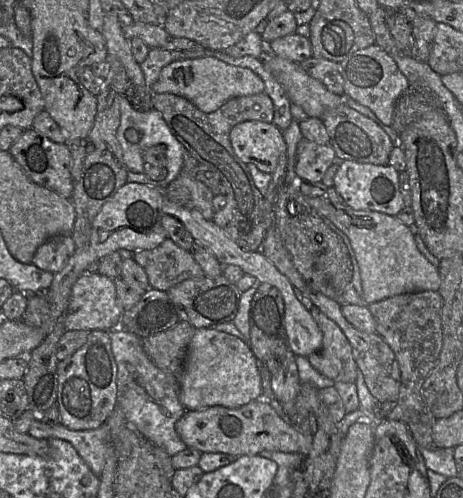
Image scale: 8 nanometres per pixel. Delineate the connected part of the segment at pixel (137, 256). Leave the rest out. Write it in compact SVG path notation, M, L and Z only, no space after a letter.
M168 237L153 249L132 253L132 258L144 269L150 287L156 290L166 292L184 280L204 276L201 267L194 260L190 251L182 249Z

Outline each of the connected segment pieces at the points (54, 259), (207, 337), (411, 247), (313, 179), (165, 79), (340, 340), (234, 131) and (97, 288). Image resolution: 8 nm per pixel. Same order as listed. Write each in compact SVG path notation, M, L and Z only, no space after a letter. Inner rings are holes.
M72 235L54 236L38 247L32 264L39 269L56 274L64 269L75 250Z
M212 328L196 329L191 337L179 377L179 400L186 410L209 406L237 408L262 398L260 362L239 338Z
M305 196L305 199L322 218L328 219L349 237L360 270L363 299L367 304L400 294L439 290L438 267L420 252L414 231L396 216L355 210L344 202L333 202L327 196Z
M303 138L297 145L295 173L300 179L311 183L322 182L336 158L331 144L319 145Z
M201 57L179 59L165 65L151 89L153 94L169 93L184 97L202 112L211 113L232 98L263 93L265 83L246 67L231 65L214 57Z
M312 307L310 313L323 333L323 342L320 350L307 357L309 362L314 369L334 382L356 382L358 367L347 336L318 307Z
M244 121L231 129L229 138L235 154L244 163L252 163L270 174L287 150L283 131L274 123Z
M94 271L82 275L74 283L63 322L66 330L110 331L120 326L123 312L117 299L114 279Z

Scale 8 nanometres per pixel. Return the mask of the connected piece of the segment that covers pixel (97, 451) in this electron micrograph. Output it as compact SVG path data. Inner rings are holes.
M35 419L28 434L37 439L58 438L70 442L98 477L104 470L107 458L117 455L117 439L105 424L91 430L71 430L62 424L48 426Z

